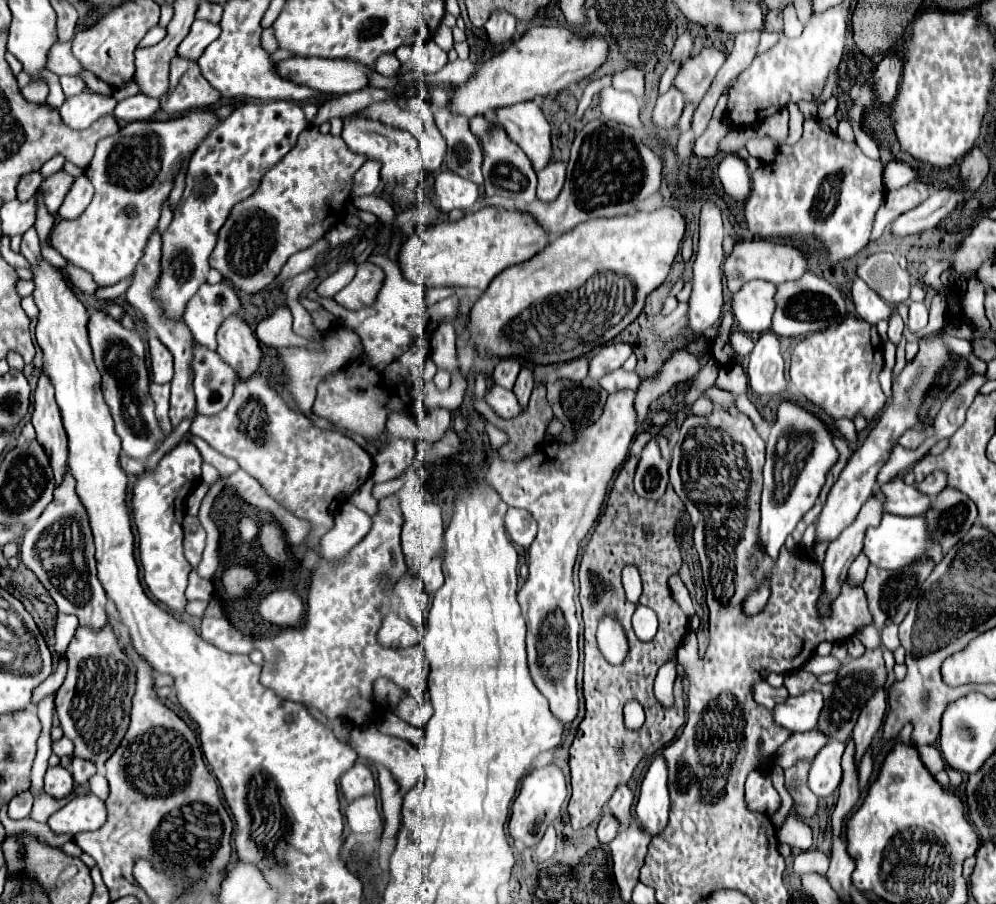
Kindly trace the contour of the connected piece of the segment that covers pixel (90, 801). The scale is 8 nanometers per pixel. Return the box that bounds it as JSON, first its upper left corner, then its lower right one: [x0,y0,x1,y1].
[49,795,107,833]

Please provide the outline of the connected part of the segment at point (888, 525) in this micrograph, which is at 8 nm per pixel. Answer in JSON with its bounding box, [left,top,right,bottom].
[863,513,943,571]

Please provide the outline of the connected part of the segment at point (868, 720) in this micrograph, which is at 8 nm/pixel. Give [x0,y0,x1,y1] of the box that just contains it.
[851,689,887,769]

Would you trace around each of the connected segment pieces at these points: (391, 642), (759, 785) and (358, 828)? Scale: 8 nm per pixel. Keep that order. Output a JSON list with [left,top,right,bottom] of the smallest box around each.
[[377,613,417,649],[745,771,779,813],[345,795,383,833]]

